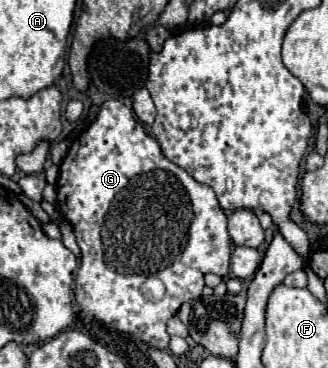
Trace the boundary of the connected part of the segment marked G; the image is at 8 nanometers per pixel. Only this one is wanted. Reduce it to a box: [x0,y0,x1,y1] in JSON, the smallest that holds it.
[55,99,233,349]

